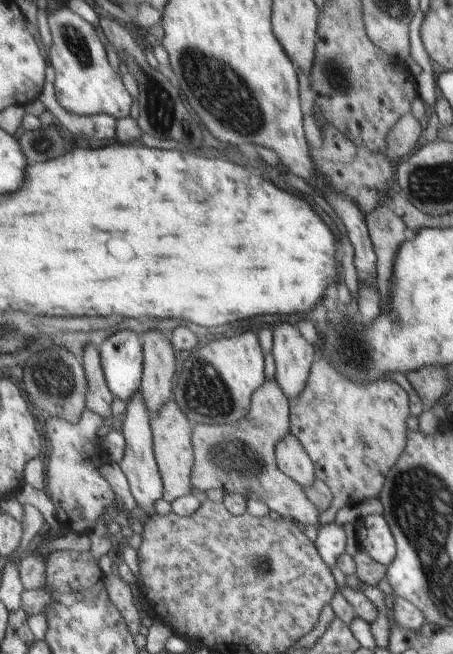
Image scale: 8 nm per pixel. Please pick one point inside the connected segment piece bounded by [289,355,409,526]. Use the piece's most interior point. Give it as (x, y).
(354, 434)

